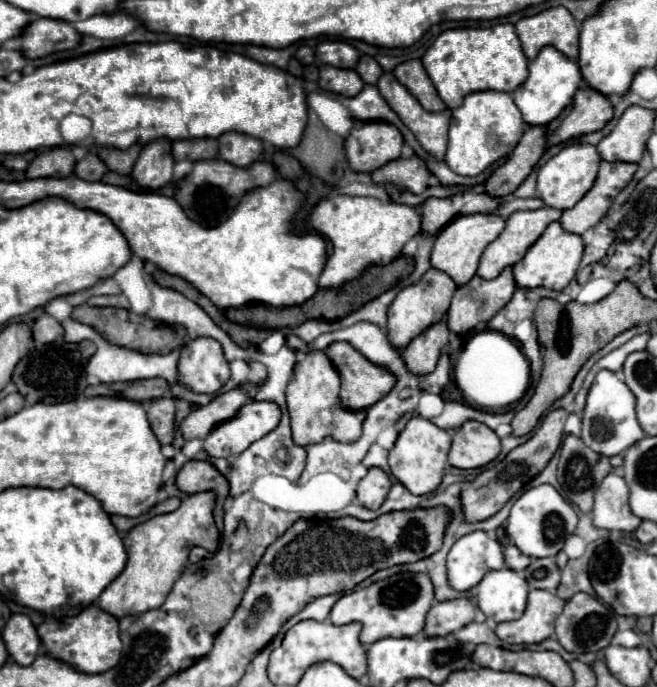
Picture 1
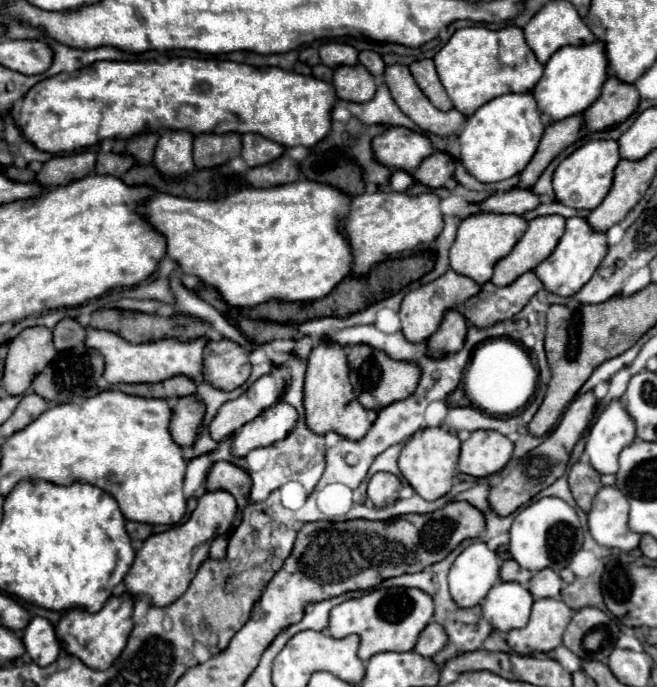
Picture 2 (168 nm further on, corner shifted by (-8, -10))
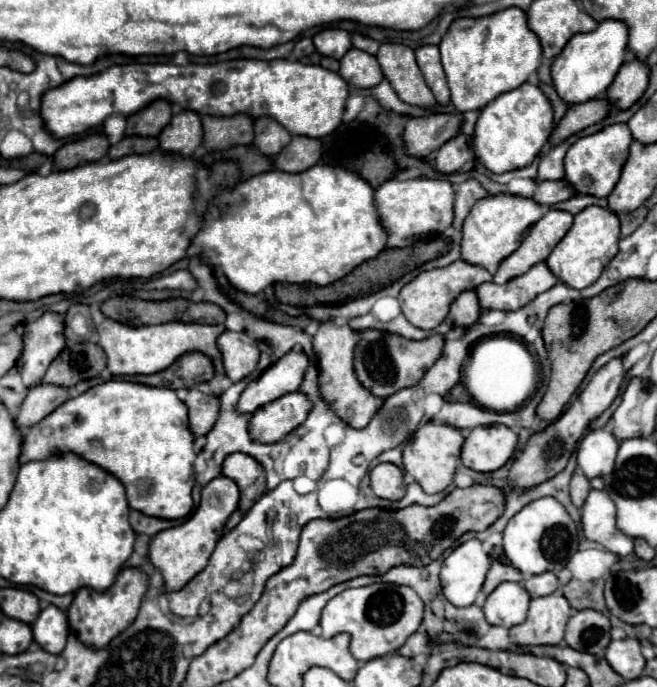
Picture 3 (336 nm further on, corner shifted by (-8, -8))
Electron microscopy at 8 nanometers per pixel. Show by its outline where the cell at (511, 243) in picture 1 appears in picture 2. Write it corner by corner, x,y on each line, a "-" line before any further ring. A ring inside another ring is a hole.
538,216
530,220
512,252
494,266
492,284
508,286
524,272
534,270
556,248
560,236
564,234
564,224
566,218
562,216

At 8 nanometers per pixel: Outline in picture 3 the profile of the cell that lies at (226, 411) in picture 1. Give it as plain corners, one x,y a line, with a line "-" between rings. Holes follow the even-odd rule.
290,350
280,360
276,360
258,380
252,380
240,396
238,410
254,412
260,406
296,392
302,384
304,372
308,368
308,356
302,350

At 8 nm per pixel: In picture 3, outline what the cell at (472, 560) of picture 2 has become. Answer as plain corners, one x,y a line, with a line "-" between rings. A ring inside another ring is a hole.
468,540
460,544
442,562
442,594
454,606
472,606
484,584
488,568
490,558
484,552
480,540

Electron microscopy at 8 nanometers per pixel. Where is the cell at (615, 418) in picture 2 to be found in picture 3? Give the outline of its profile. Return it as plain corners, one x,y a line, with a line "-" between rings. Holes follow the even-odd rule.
598,428
586,434
586,438
578,446
578,468
580,472
592,480
596,476
606,476
612,472
616,452
618,452
618,440
614,434
606,428

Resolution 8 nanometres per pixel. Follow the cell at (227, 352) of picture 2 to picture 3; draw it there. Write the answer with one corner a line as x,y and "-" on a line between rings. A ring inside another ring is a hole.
224,332
218,338
218,348
224,356
224,368
232,382
238,382
252,374
258,366
260,350
258,342
246,332

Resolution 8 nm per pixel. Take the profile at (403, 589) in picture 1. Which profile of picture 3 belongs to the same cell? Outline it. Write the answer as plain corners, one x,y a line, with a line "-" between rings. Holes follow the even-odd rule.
370,584
362,588
348,588
334,596
322,610
322,636
332,638
340,632
350,634
350,652
356,660
368,662
372,658
398,650
410,634
418,630
424,616
424,602
408,586

